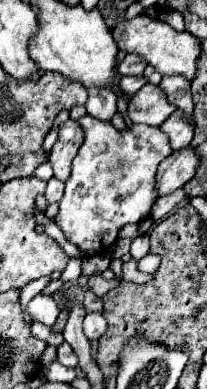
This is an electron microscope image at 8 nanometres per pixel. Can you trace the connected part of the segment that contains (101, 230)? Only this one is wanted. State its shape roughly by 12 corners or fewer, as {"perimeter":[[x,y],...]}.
{"perimeter":[[83,115],[55,223],[85,255],[149,217],[159,127]]}

